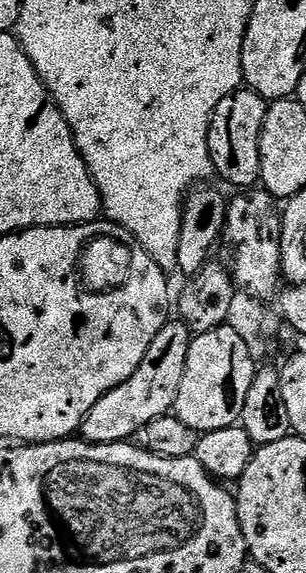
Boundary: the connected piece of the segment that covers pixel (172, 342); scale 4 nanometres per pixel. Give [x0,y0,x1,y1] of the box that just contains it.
[80,319,191,444]

